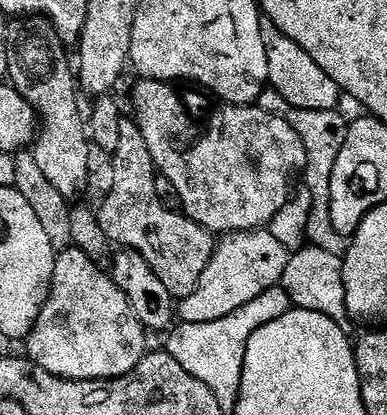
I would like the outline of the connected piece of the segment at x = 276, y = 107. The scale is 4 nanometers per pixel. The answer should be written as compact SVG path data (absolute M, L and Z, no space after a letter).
M265 89L261 92L257 100L257 106L265 113L270 115L281 115L286 119L287 124L297 133L297 137L301 137L301 145L307 154L305 160L305 168L307 167L307 179L305 185L309 189L309 193L313 197L313 209L309 209L309 225L307 226L307 243L317 249L325 249L325 253L333 253L337 256L347 254L348 240L341 233L337 233L337 229L333 229L333 213L331 212L331 177L333 175L333 165L337 165L337 153L341 153L341 145L345 145L345 137L349 126L348 116L342 115L342 110L334 111L318 111L317 109L297 109L293 105L289 105L289 101L285 101L285 97L281 97L281 93L277 93L274 89Z

